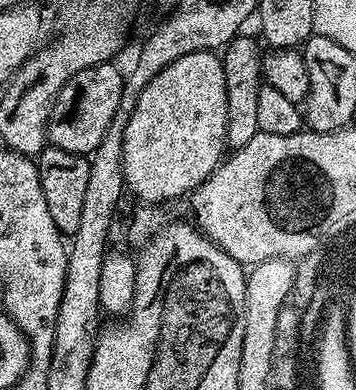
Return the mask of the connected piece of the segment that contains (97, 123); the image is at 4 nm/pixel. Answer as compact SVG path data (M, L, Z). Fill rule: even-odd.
M108 62L78 71L60 89L50 111L49 146L87 157L93 154L104 139L104 133L108 132L113 114L120 104L124 75L114 66L113 62Z

